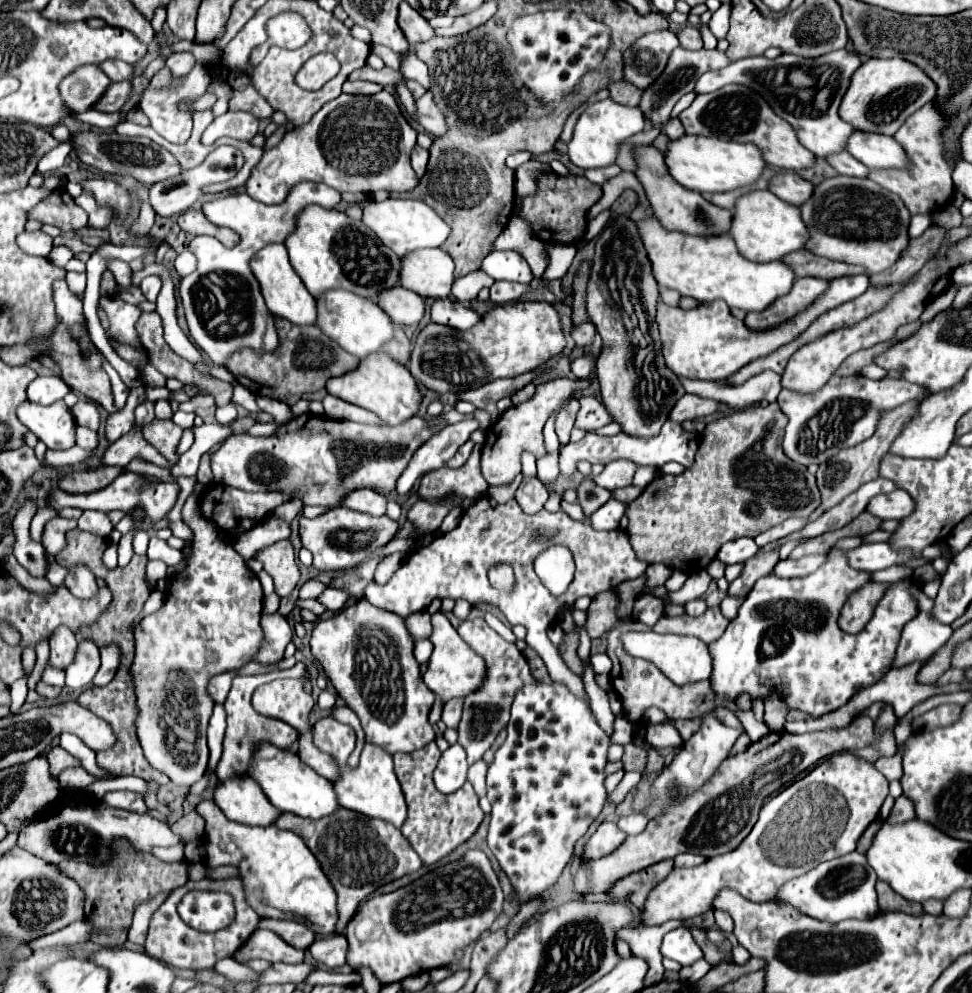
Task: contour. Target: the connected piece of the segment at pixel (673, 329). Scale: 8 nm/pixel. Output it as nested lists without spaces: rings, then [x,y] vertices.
[[[852,275],[852,277],[838,277],[834,281],[828,281],[828,289],[810,309],[804,309],[798,313],[794,321],[786,321],[782,325],[776,325],[772,329],[766,329],[766,333],[750,333],[746,329],[744,321],[736,319],[728,305],[724,301],[712,301],[710,305],[700,303],[694,309],[680,309],[680,307],[668,307],[664,303],[658,303],[656,309],[656,321],[658,331],[662,339],[662,355],[666,365],[682,377],[688,379],[708,379],[708,381],[722,381],[748,363],[762,359],[774,349],[780,349],[782,345],[794,341],[800,333],[804,333],[822,313],[852,301],[854,297],[862,295],[868,289],[868,275]]]

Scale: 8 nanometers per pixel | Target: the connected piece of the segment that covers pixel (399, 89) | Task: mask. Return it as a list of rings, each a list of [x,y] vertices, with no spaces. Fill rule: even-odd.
[[[398,83],[394,89],[396,89],[398,99],[400,99],[400,103],[404,105],[404,109],[412,115],[412,111],[414,111],[414,107],[412,107],[412,105],[414,105],[414,97],[412,97],[412,93],[408,91],[408,87],[406,87],[404,83]]]

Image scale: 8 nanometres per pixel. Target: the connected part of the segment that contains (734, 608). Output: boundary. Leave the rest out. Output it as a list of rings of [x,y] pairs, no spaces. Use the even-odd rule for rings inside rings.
[[[726,595],[724,601],[722,601],[722,605],[720,605],[722,613],[726,613],[728,619],[734,619],[736,613],[738,613],[738,609],[740,609],[740,605],[742,605],[742,601],[744,601],[744,597],[730,597],[730,595]]]

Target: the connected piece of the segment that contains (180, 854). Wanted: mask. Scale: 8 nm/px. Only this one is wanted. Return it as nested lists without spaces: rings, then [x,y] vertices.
[[[184,840],[181,841],[173,847],[163,848],[163,847],[154,847],[152,849],[152,854],[164,861],[173,862],[179,861],[184,858]]]

